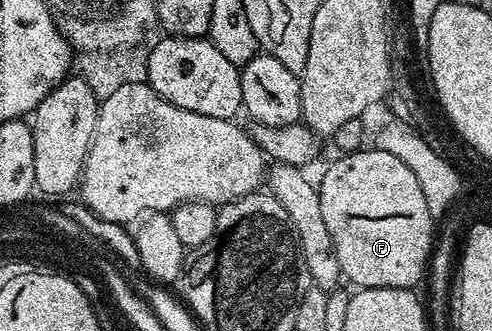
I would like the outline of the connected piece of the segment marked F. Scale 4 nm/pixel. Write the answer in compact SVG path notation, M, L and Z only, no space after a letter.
M361 148L340 156L336 163L318 182L322 217L326 219L326 228L330 228L332 247L340 265L341 275L353 282L353 287L369 290L370 288L398 288L412 290L423 283L434 249L432 222L434 216L426 208L426 196L422 196L422 187L414 172L390 156L390 152L379 148Z

